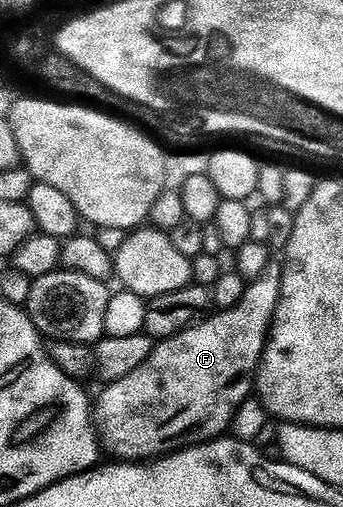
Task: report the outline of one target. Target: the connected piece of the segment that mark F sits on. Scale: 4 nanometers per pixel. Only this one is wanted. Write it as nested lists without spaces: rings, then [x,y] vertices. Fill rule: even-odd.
[[[222,272],[212,282],[211,301],[214,306],[217,304],[221,309],[229,309],[226,313],[202,325],[197,323],[183,329],[175,337],[164,338],[154,348],[149,360],[137,370],[104,386],[93,409],[95,427],[104,452],[106,449],[113,459],[121,463],[144,463],[182,448],[183,443],[216,439],[230,428],[235,412],[251,389],[250,382],[248,385],[241,376],[261,360],[273,312],[277,310],[273,297],[281,297],[281,276],[278,273],[258,272],[255,279],[257,281],[251,282],[245,289],[245,281],[239,274]]]

